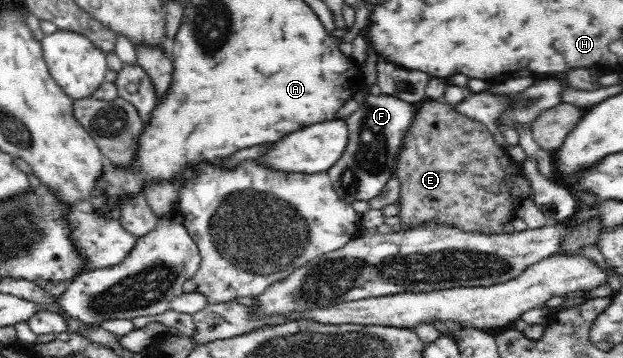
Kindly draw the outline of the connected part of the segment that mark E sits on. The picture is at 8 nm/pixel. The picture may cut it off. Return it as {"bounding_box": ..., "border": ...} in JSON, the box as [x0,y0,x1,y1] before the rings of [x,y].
{"bounding_box":[394,100,533,234],"border":[[[432,100],[417,109],[394,167],[394,177],[399,180],[398,217],[403,230],[435,222],[469,233],[503,234],[503,227],[517,217],[521,203],[533,197],[532,187],[524,176],[521,164],[510,158],[506,145],[484,123],[457,113],[444,101]]]}

